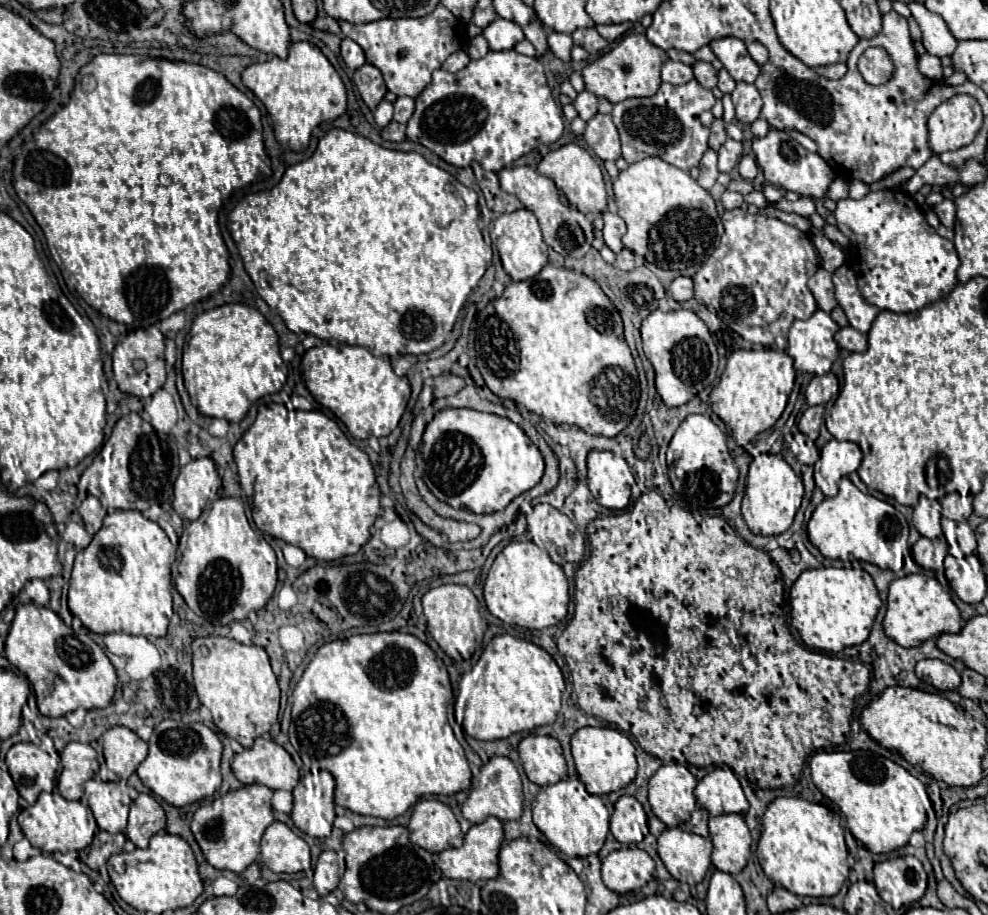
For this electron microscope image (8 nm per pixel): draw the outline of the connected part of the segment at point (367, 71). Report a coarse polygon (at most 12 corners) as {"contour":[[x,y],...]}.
{"contour":[[372,64],[354,72],[362,100],[374,110],[386,94],[382,72]]}

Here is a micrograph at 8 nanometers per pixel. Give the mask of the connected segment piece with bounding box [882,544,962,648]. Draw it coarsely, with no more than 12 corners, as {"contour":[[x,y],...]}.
{"contour":[[911,548],[892,570],[884,634],[904,648],[960,632],[960,610]]}

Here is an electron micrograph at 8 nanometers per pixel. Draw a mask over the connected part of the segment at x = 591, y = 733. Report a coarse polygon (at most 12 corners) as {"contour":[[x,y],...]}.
{"contour":[[580,728],[572,756],[604,796],[636,776],[636,748],[616,728]]}

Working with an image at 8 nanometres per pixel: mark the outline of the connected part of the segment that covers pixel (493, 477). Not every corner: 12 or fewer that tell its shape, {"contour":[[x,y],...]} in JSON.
{"contour":[[434,414],[422,478],[490,514],[534,488],[540,450],[512,420]]}

